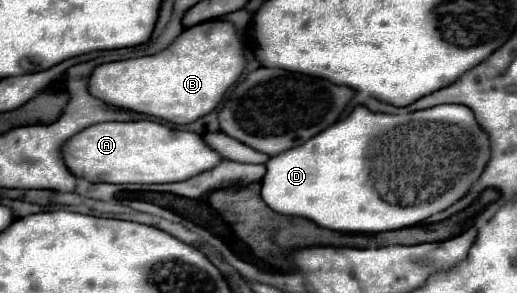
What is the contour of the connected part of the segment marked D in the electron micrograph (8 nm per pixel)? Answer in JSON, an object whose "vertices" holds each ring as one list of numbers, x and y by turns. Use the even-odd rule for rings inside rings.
{"vertices":[[443,104,443,106,433,106,427,110,419,110,419,112,409,112,403,116,395,116,395,114,373,114,369,112,365,106,357,106,347,118,335,122,333,126,325,128,321,134,313,136,309,142,287,150,285,154,277,154,271,156,267,166,267,174,261,180,261,198,263,202,285,216,301,216,307,220,313,220,317,226,329,228,329,230,337,230,337,232,365,232,365,234,375,234,375,232,387,232,387,230,399,230,399,228,407,228,407,226,415,226,419,222,423,222,425,218,429,218,431,214,437,214,445,208,449,208,453,202,457,202,459,198,465,196,465,192,471,188,471,184,481,176,485,164,489,160,489,138,487,134,479,128,479,124,473,118,473,112,467,106,457,106,457,104]]}

